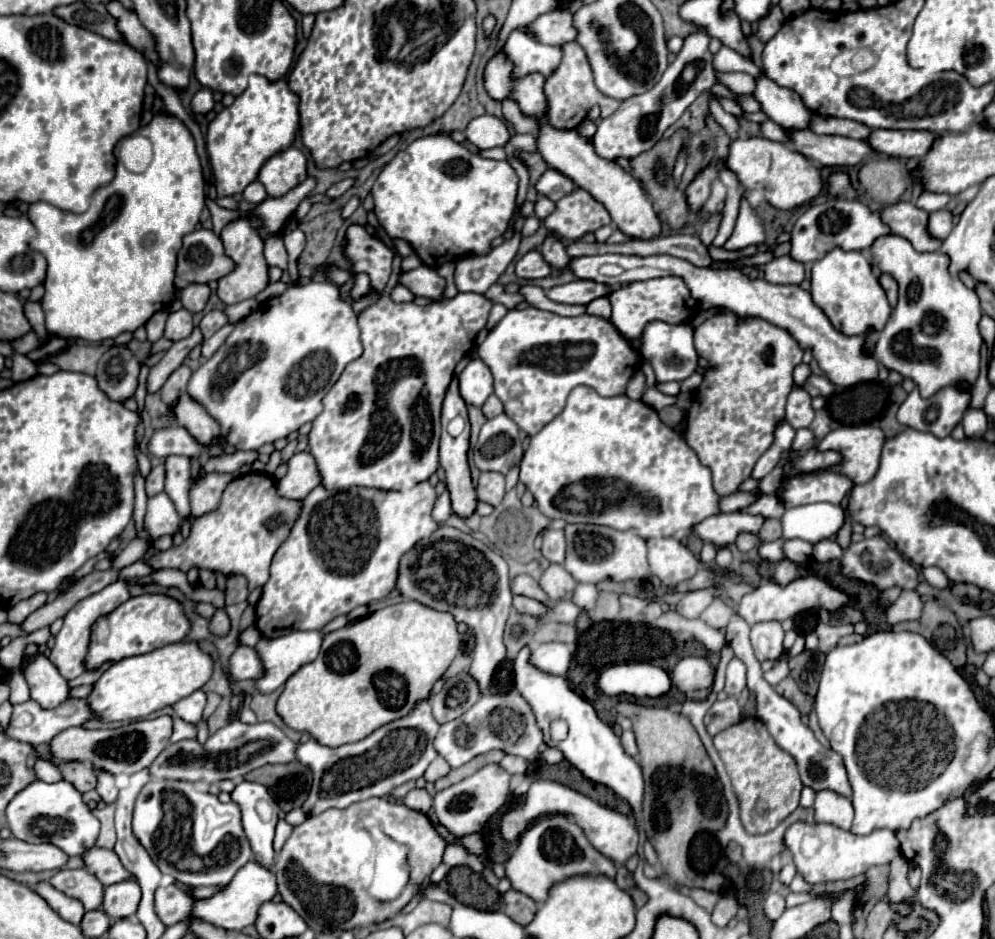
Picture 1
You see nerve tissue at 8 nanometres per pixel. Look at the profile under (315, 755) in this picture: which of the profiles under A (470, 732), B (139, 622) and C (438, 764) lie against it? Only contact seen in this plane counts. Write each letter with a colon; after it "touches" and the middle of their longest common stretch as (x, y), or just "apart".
A: touches (434, 740)
B: apart
C: touches (428, 766)

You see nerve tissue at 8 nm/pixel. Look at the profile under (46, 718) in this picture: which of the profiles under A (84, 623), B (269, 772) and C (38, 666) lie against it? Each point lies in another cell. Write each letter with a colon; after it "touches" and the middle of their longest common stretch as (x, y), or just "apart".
A: apart
B: apart
C: touches (47, 709)

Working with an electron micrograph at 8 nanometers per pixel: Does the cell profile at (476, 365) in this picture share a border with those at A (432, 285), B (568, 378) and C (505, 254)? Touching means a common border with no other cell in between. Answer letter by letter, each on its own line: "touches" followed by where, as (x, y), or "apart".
A: apart
B: touches (490, 371)
C: apart

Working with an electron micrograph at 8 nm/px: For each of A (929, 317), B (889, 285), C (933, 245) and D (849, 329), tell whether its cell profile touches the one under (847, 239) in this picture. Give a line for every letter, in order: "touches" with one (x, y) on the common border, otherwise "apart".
A: touches (877, 239)
B: apart
C: touches (884, 221)
D: touches (840, 249)

